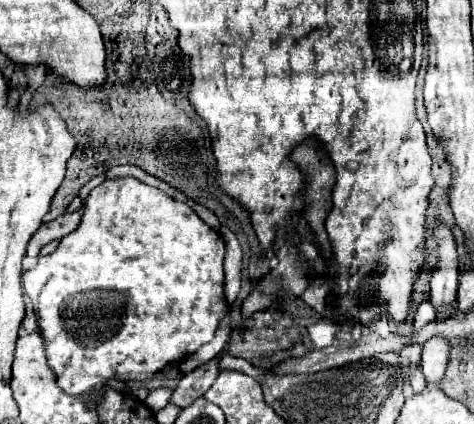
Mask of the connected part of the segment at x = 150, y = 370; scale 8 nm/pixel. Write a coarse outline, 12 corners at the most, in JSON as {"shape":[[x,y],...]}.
{"shape":[[130,176],[22,276],[66,394],[214,338],[222,236]]}

